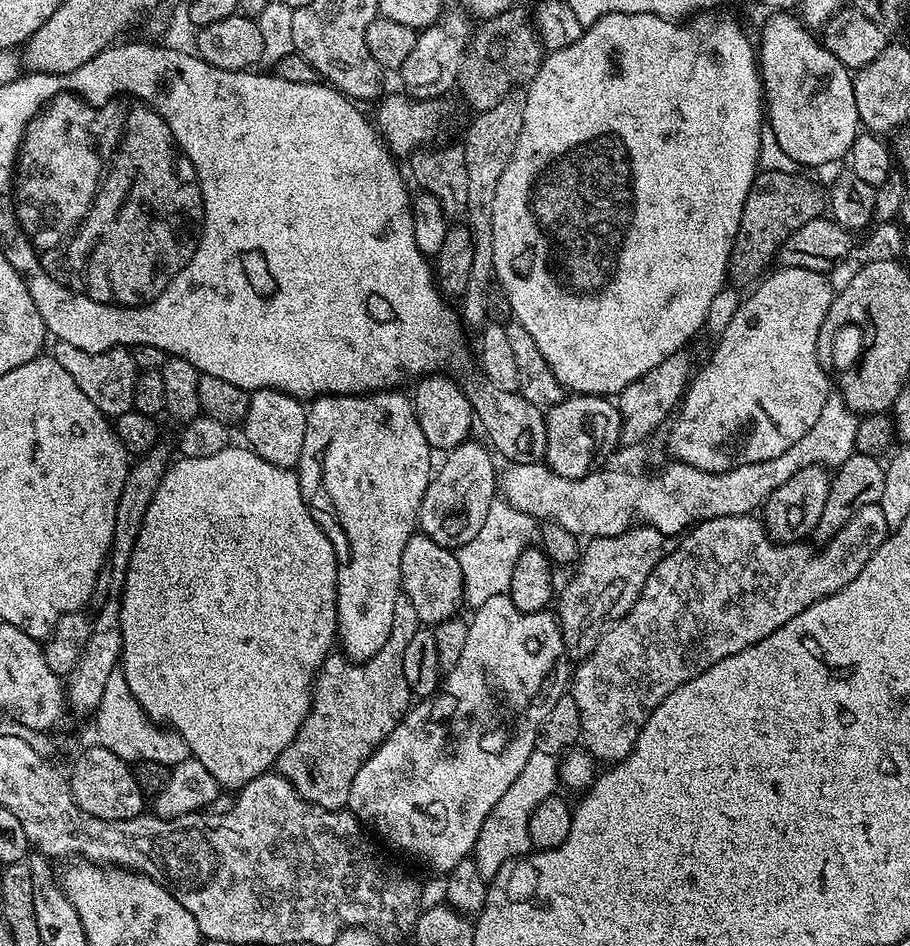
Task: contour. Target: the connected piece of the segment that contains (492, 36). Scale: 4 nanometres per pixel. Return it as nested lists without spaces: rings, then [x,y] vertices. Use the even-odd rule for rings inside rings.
[[[517,6],[497,16],[487,17],[481,23],[484,25],[467,41],[458,92],[464,95],[473,113],[490,110],[490,106],[497,104],[503,96],[509,96],[513,90],[527,85],[536,77],[536,71],[544,60],[546,49],[540,43],[529,13],[524,13],[522,8]]]

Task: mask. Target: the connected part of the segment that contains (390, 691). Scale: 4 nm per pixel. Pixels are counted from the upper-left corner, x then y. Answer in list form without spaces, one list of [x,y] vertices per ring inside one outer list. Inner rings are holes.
[[[401,598],[394,606],[394,626],[390,630],[390,638],[386,638],[386,646],[382,646],[378,654],[363,662],[349,662],[344,658],[340,658],[340,661],[329,659],[326,667],[317,675],[310,689],[308,716],[302,722],[298,734],[294,734],[294,742],[290,742],[286,750],[282,750],[275,762],[280,775],[284,776],[286,782],[290,782],[290,786],[294,786],[294,790],[303,800],[331,812],[347,809],[350,786],[364,760],[399,726],[400,721],[410,711],[414,695],[406,684],[402,660],[405,657],[406,646],[421,628],[414,606],[406,598]]]

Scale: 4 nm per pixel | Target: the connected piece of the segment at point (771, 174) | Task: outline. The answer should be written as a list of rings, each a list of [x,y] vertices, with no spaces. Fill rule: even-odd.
[[[757,171],[756,181],[746,198],[742,222],[738,226],[738,234],[734,238],[734,246],[728,259],[727,279],[733,285],[755,285],[769,271],[768,263],[777,259],[777,252],[786,240],[806,225],[806,222],[825,215],[825,189],[820,189],[810,177],[800,175],[799,171]]]

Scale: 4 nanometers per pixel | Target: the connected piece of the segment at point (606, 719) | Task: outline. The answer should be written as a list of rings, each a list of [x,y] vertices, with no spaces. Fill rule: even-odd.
[[[879,504],[862,506],[862,510],[858,510],[858,514],[854,514],[854,518],[850,518],[850,522],[846,522],[846,526],[842,526],[842,530],[838,530],[838,534],[834,534],[817,552],[808,542],[776,543],[763,523],[752,514],[699,521],[683,537],[685,540],[665,554],[658,566],[654,566],[650,578],[646,578],[642,594],[630,611],[605,631],[588,657],[575,665],[570,695],[574,702],[578,702],[580,734],[588,755],[597,761],[608,760],[604,762],[619,762],[627,758],[652,711],[671,692],[678,690],[678,686],[690,682],[690,678],[698,678],[698,674],[710,670],[710,666],[722,662],[722,658],[738,654],[754,642],[774,634],[778,626],[786,626],[786,622],[802,614],[806,606],[841,592],[858,578],[862,566],[870,562],[874,550],[882,546],[889,534]]]

